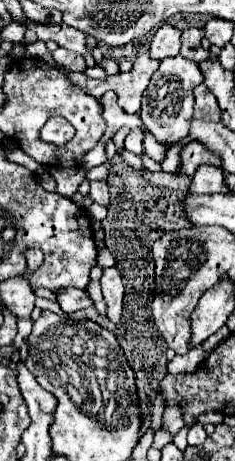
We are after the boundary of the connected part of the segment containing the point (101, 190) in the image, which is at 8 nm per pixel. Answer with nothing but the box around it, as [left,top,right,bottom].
[90,182,110,206]

